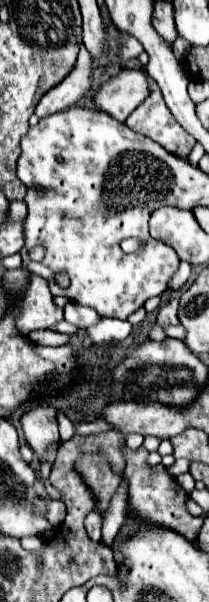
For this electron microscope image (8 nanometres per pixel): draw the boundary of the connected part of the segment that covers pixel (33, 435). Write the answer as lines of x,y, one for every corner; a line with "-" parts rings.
37,407
21,417
21,427
25,433
27,443
31,445
33,453
41,459
47,449
59,443
59,425
57,413
51,407

